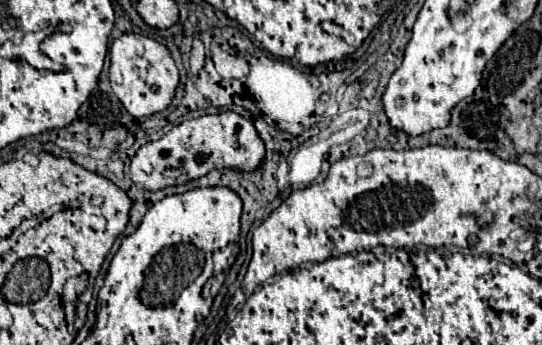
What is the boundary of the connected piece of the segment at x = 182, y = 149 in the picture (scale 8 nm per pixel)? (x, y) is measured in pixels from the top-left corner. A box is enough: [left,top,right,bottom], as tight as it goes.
[131,111,263,191]

